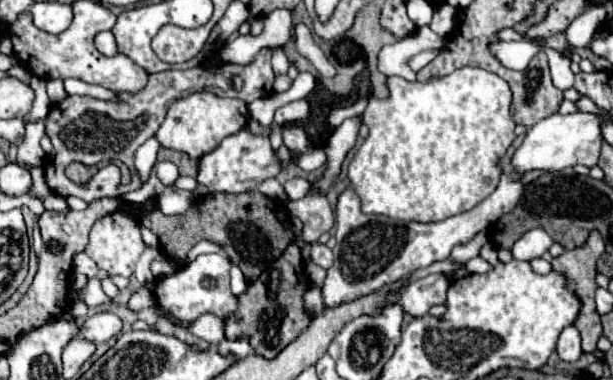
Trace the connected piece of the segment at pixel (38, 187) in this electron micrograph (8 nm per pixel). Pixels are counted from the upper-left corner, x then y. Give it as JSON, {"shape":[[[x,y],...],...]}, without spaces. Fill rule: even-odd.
{"shape":[[[18,163],[20,167],[24,167],[30,175],[32,175],[32,189],[30,189],[30,195],[38,197],[40,201],[44,201],[44,197],[50,193],[48,189],[48,183],[46,183],[46,177],[44,177],[44,169],[38,165],[38,167],[32,167],[32,165],[22,165]]]}

